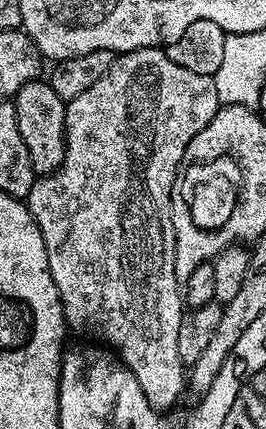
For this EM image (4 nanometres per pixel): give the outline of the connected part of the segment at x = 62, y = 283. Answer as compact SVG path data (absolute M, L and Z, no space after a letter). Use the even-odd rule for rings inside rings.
M151 46L115 55L110 64L110 72L106 72L106 76L102 76L102 80L97 80L91 88L86 88L82 96L74 96L74 100L67 103L64 129L66 152L62 164L54 173L37 177L26 199L28 211L34 216L42 232L42 244L46 244L50 276L54 276L54 284L60 293L65 323L71 329L73 326L74 329L89 334L92 337L89 339L99 340L105 347L115 351L120 361L130 368L130 372L134 372L138 384L142 384L146 400L150 400L150 404L157 408L174 405L179 400L180 393L183 395L186 390L186 367L178 356L178 328L186 313L186 303L182 297L182 284L174 276L176 241L172 219L172 186L176 182L176 175L180 173L182 156L190 140L194 140L194 136L198 136L198 132L202 132L202 128L206 128L206 124L214 120L220 108L215 77L181 68L179 64L174 64L174 60L170 60L163 49ZM136 190L160 190L160 194L136 194Z

